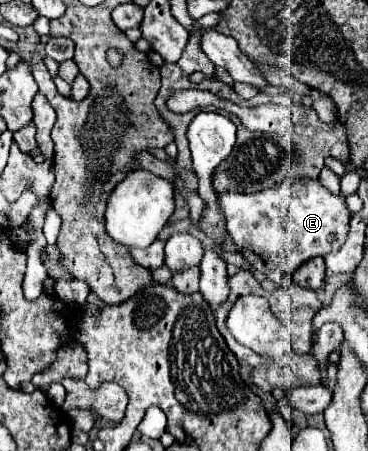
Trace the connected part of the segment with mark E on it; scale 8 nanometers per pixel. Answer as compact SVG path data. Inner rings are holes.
M285 179L285 183L251 195L225 193L219 195L219 203L243 259L275 285L293 277L305 261L339 251L347 239L351 221L345 197L329 193L319 179Z

